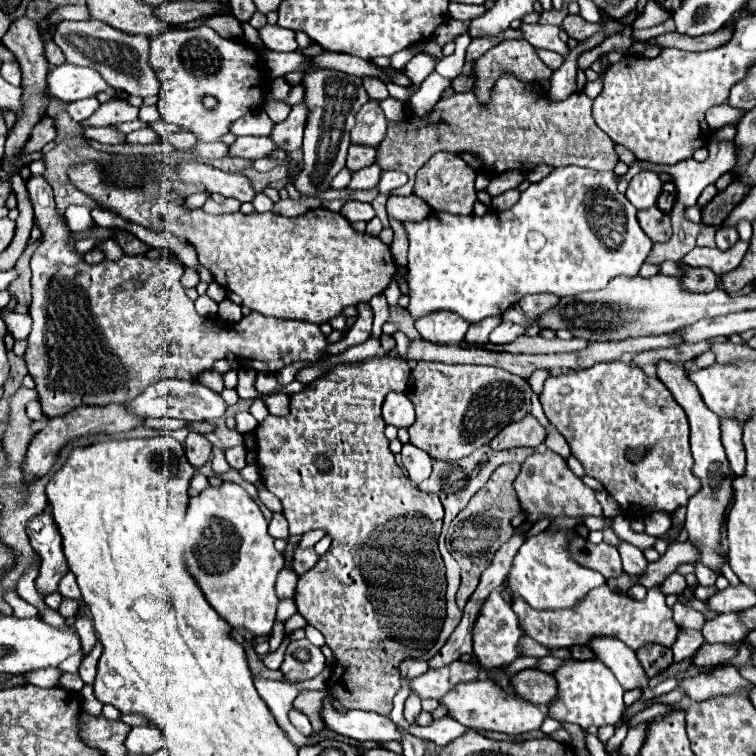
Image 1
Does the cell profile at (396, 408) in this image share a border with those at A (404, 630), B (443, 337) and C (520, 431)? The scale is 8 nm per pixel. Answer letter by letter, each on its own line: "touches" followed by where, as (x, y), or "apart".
A: touches (383, 402)
B: apart
C: apart

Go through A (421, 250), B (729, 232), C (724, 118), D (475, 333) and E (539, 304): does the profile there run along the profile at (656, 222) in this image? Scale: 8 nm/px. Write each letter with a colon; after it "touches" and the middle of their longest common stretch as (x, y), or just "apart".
A: touches (643, 229)
B: apart
C: apart
D: apart
E: apart

